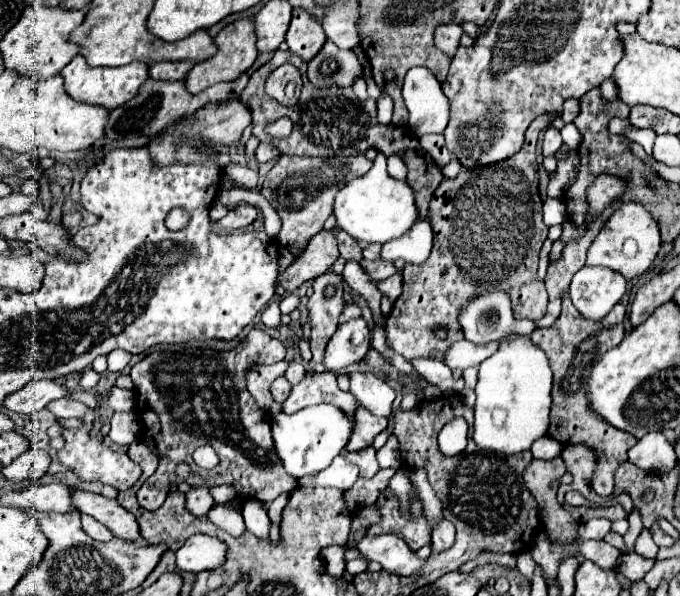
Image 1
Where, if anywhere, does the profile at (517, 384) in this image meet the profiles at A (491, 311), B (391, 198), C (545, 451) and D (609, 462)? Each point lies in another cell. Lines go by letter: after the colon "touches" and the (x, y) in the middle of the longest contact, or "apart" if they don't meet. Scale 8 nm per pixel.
A: touches (522, 335)
B: apart
C: touches (537, 439)
D: touches (552, 378)

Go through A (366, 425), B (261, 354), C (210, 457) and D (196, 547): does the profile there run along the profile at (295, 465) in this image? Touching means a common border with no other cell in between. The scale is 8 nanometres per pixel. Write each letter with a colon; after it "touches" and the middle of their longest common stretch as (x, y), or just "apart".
A: touches (351, 433)
B: touches (278, 457)
C: apart
D: apart

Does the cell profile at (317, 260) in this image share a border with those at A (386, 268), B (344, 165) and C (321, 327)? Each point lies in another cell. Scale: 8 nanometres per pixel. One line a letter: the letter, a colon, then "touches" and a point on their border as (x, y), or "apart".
A: apart
B: touches (308, 241)
C: touches (322, 273)

